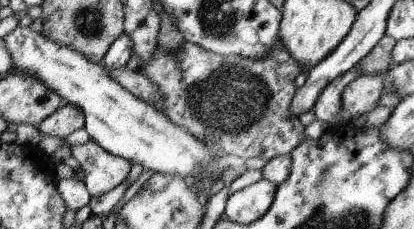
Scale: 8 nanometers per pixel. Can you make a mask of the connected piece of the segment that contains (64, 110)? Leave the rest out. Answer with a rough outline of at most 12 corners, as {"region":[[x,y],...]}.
{"region":[[64,103],[37,128],[64,139],[83,125],[80,109]]}

